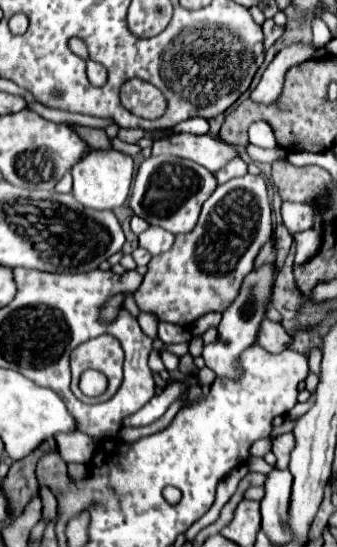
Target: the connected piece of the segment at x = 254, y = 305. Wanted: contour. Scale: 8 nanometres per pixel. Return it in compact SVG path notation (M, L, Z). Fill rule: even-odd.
M262 266L258 270L252 270L240 288L238 298L232 302L232 306L222 314L222 322L218 326L218 338L208 344L202 352L202 358L206 360L206 366L214 370L218 378L230 378L236 380L240 376L240 368L236 368L236 360L240 360L240 352L244 348L250 348L256 342L256 332L260 328L260 322L266 314L266 302L272 294L272 270L268 266Z

